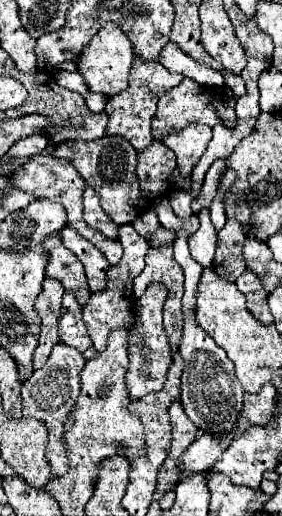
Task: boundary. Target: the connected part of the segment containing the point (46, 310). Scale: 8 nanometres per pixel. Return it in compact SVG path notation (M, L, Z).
M45 277L43 289L35 299L35 311L41 319L41 333L39 333L39 345L33 353L33 369L39 369L47 361L51 347L55 343L59 343L57 319L61 315L63 293L65 293L65 289L63 289L63 285L59 285L57 279Z

